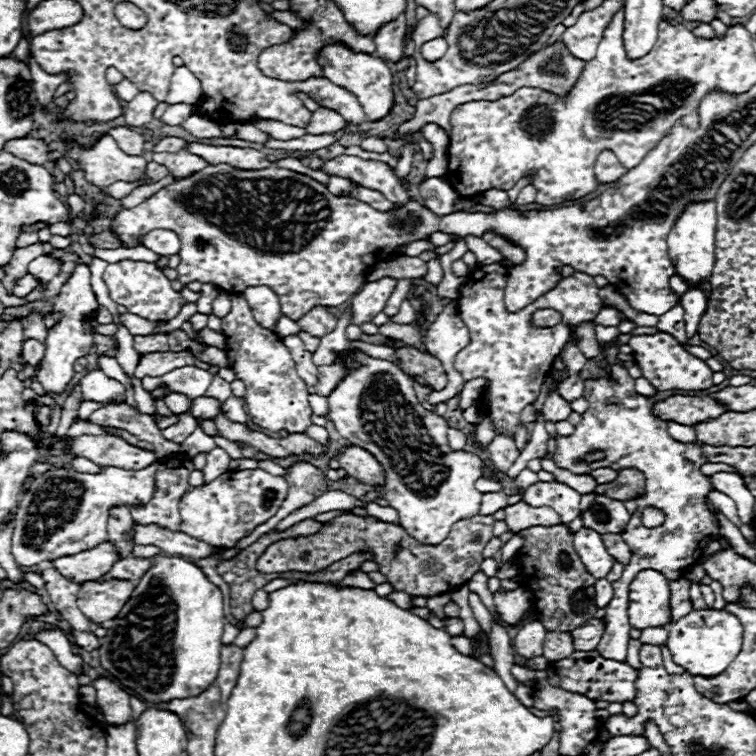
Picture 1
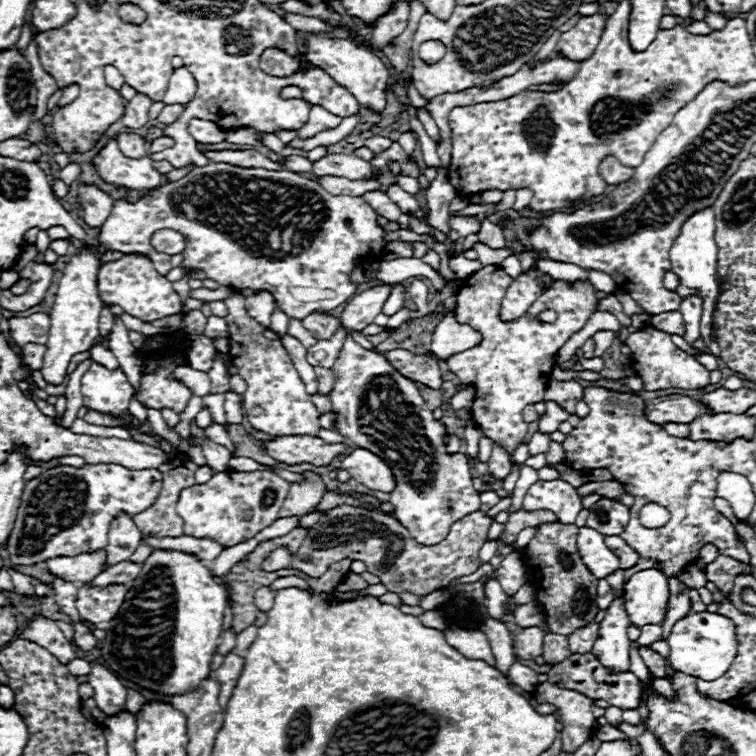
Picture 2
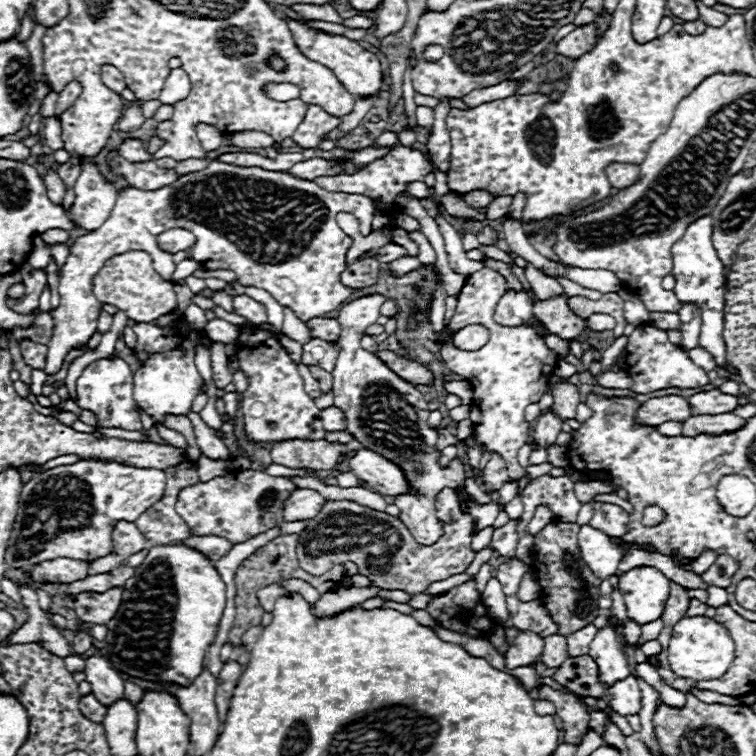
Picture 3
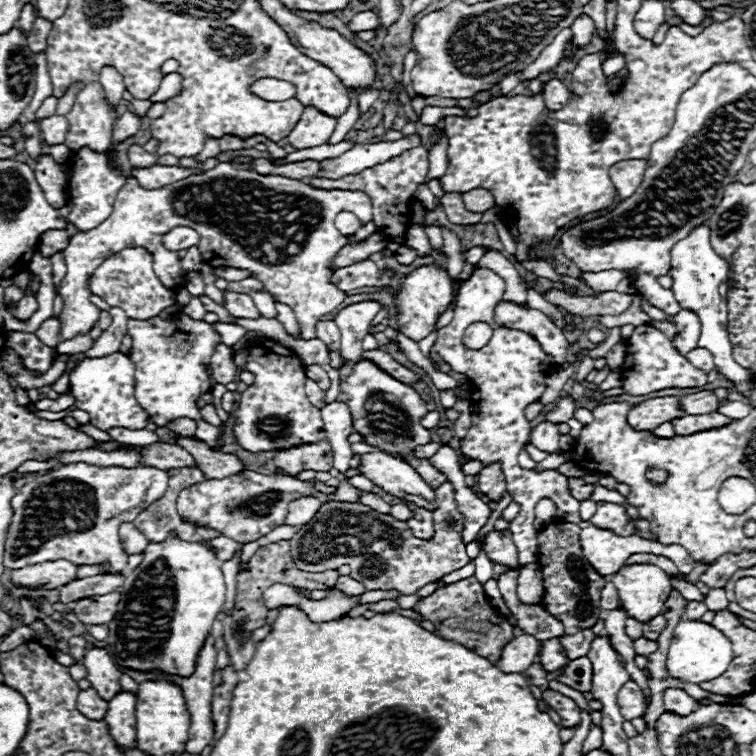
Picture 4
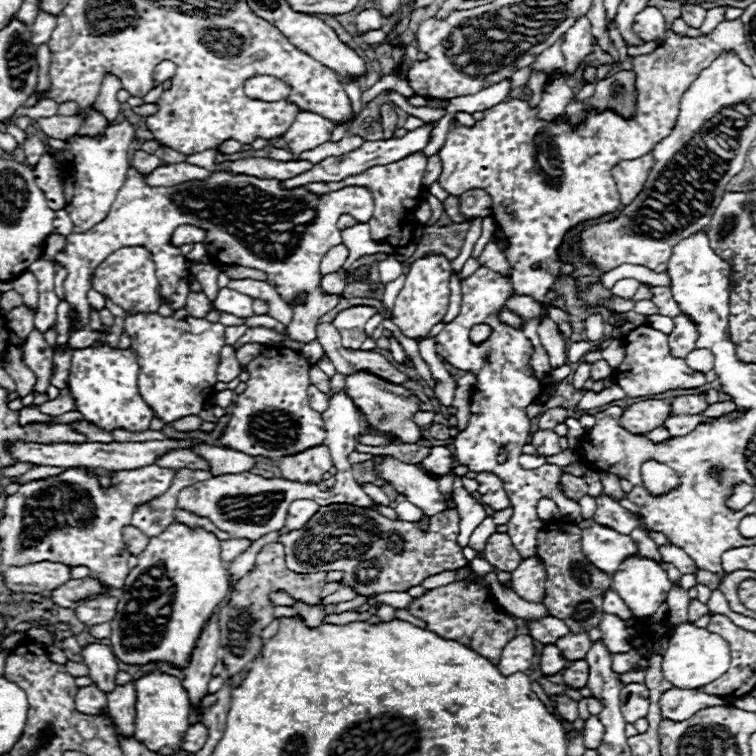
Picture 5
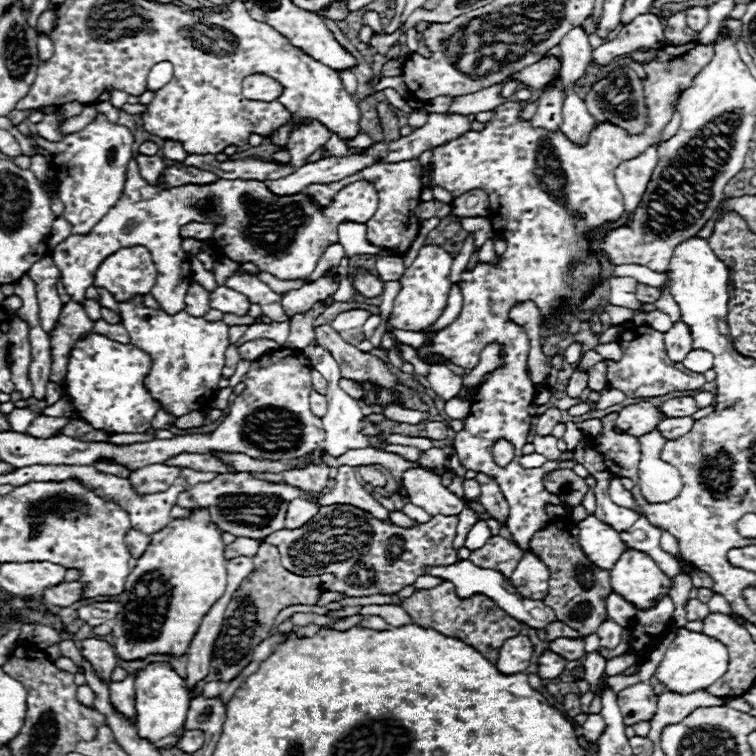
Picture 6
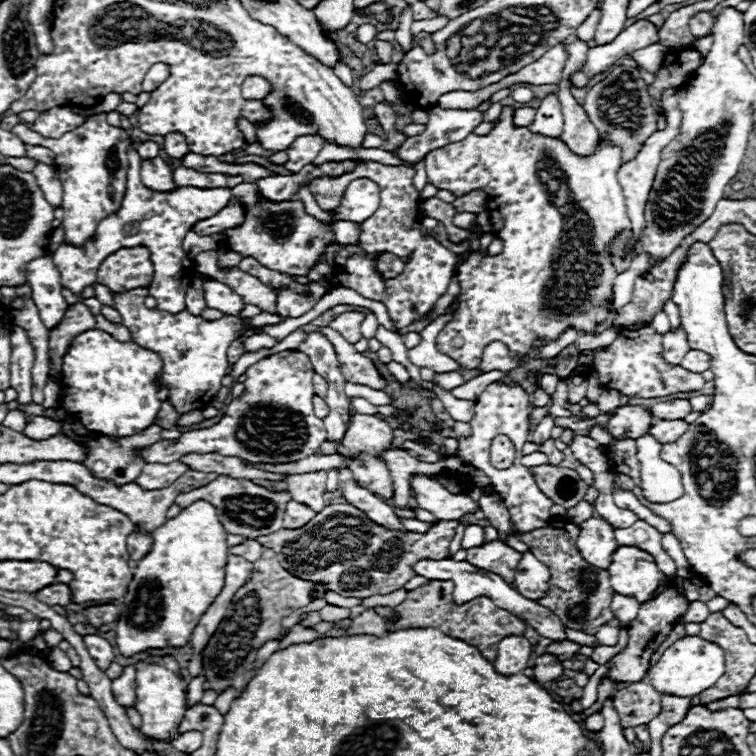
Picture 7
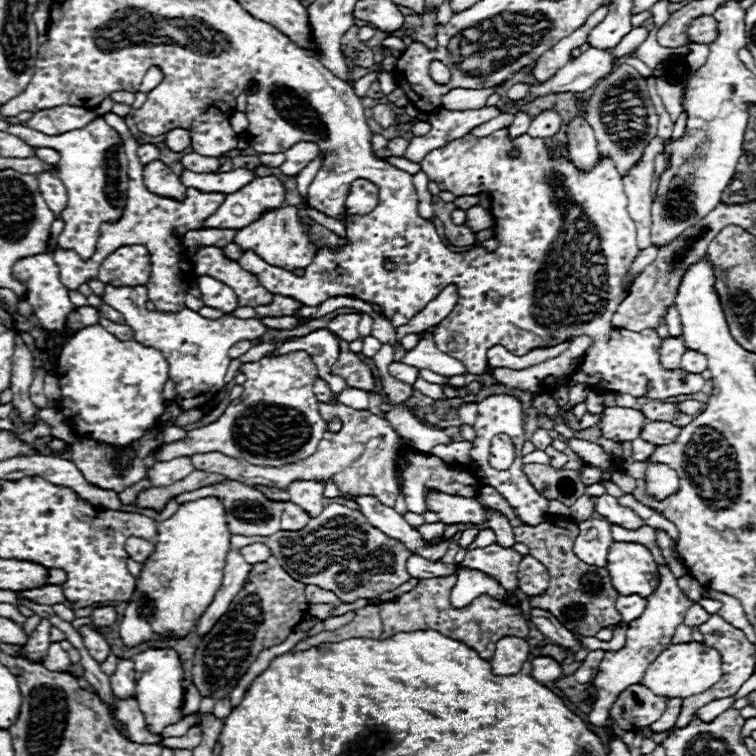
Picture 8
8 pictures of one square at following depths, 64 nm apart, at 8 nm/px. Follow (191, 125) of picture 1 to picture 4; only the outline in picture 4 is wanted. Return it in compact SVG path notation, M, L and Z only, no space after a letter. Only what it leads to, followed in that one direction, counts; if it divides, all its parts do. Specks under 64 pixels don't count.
M207 138L203 150L200 152L200 156L194 156L194 160L196 162L204 162L208 158L214 158L218 152L220 152L218 140Z

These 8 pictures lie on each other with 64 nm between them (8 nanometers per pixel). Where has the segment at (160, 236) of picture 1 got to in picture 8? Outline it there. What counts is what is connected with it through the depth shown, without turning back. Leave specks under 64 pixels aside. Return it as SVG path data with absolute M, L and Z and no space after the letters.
M256 178L242 190L228 194L224 204L204 222L204 228L244 228L258 220L268 208L280 208L284 194L278 178Z

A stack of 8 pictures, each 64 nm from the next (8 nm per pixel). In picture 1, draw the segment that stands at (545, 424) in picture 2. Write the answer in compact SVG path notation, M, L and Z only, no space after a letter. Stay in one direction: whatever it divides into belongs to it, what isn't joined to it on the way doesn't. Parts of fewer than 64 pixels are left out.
M552 394L544 402L542 420L544 422L560 422L560 420L566 420L570 416L570 412L572 412L570 406L558 394Z

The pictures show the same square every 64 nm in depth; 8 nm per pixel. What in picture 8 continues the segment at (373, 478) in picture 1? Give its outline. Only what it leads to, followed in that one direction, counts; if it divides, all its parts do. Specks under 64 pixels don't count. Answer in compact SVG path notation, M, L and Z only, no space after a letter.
M432 492L428 498L428 508L440 516L444 524L482 524L486 522L486 510L476 498L468 500L462 496L448 496Z

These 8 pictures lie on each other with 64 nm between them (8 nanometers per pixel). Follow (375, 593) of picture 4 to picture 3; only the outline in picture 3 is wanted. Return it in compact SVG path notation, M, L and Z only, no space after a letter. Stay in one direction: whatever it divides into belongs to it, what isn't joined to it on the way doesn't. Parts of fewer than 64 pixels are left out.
M381 590L377 596L399 603L407 603L411 598L411 595L401 590Z

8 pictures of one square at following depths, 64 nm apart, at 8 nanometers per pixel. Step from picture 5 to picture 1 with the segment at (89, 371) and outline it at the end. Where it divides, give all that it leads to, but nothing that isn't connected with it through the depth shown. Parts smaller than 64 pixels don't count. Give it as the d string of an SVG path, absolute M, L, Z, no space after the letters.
M102 370L88 372L80 380L80 384L82 384L84 400L98 402L104 406L126 402L126 388L118 380L106 376Z

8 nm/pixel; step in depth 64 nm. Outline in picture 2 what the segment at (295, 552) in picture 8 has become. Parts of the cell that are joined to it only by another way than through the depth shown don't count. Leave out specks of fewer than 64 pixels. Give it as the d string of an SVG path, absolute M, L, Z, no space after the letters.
M342 504L326 510L324 516L308 530L308 536L304 538L296 556L288 556L286 548L278 548L266 558L264 570L272 572L284 566L292 566L312 578L318 578L334 562L350 558L364 562L368 566L368 572L378 576L390 592L412 592L416 596L424 596L434 592L436 586L446 586L456 576L476 572L478 550L486 540L490 524L492 520L484 514L464 516L450 526L448 536L440 544L424 546L412 540L408 530L394 516Z

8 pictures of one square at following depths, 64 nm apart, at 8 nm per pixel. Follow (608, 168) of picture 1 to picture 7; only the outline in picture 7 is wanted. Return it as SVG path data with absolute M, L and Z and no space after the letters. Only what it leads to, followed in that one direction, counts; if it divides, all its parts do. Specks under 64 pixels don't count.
M668 88L662 92L662 106L666 110L666 116L668 116L668 128L662 130L662 132L656 132L652 134L646 144L642 146L642 150L638 152L638 156L626 164L620 166L618 170L618 182L622 186L622 192L624 192L624 198L626 198L626 212L628 212L628 218L632 220L632 230L634 230L634 238L638 240L642 230L646 228L646 220L644 220L644 208L646 208L646 202L648 202L648 194L652 190L652 184L654 184L654 176L656 176L656 168L658 168L658 162L660 162L660 154L662 154L662 148L678 134L678 128L680 128L680 120L682 120L682 112L678 108L678 90L676 88Z

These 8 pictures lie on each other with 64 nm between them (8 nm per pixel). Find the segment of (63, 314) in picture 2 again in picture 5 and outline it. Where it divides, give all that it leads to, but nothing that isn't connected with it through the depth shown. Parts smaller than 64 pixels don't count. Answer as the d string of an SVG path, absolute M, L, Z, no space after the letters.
M130 166L124 188L118 192L118 198L112 204L110 214L88 232L68 234L66 246L56 254L54 260L68 270L68 276L64 280L64 294L66 294L66 302L70 302L78 310L78 314L82 318L80 326L86 326L90 320L90 304L86 300L86 292L90 290L90 284L92 284L92 272L98 268L100 262L104 262L104 258L108 258L112 252L116 252L118 248L124 248L124 246L144 246L152 252L156 277L160 285L160 296L164 296L164 300L168 300L168 306L172 306L174 310L180 310L186 304L190 272L186 268L186 258L182 256L180 248L172 248L172 244L168 244L168 240L172 236L172 230L176 230L180 224L202 226L208 230L204 246L214 264L238 264L238 266L250 266L250 268L266 272L270 278L268 282L276 286L278 294L284 300L294 298L302 290L308 292L308 302L304 306L294 308L292 324L288 328L288 336L292 340L296 340L300 344L308 344L308 342L316 340L318 318L324 316L326 312L330 312L340 302L340 296L336 296L336 294L326 296L318 290L318 284L322 278L318 268L320 268L322 256L332 246L342 244L342 236L340 236L336 222L342 214L350 214L358 222L368 222L372 218L372 212L374 212L374 196L364 186L346 186L342 190L336 190L336 192L330 192L330 194L324 194L322 198L318 198L316 194L308 192L306 188L282 190L278 180L260 180L254 176L242 176L242 174L230 176L226 172L212 172L212 176L206 180L182 182L182 184L176 184L170 188L162 188L162 186L144 184L142 174Z

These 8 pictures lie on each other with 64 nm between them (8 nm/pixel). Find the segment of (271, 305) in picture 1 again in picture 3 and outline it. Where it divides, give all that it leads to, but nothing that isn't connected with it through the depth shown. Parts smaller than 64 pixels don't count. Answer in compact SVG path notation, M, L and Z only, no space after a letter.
M240 294L240 296L234 296L234 312L248 318L250 322L254 324L262 324L266 322L266 312L264 312L264 306L258 304L256 300L252 300L250 296L246 294Z

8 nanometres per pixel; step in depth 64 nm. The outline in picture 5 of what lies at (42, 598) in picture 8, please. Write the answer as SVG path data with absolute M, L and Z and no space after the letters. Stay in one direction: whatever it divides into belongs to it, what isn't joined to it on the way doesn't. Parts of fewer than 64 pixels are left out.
M82 578L82 580L68 580L66 584L58 586L52 590L52 602L62 608L70 608L74 602L84 600L92 594L102 594L100 592L100 582L92 578Z

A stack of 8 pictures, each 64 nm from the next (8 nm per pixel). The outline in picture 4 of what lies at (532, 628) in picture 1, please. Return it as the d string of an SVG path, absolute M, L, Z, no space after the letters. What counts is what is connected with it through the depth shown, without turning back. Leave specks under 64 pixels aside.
M530 634L516 636L514 640L510 640L504 646L498 666L502 668L502 672L508 672L508 674L524 672L530 664L534 664L534 660L536 660L536 656L540 652L540 646L542 646L542 642L538 642Z

